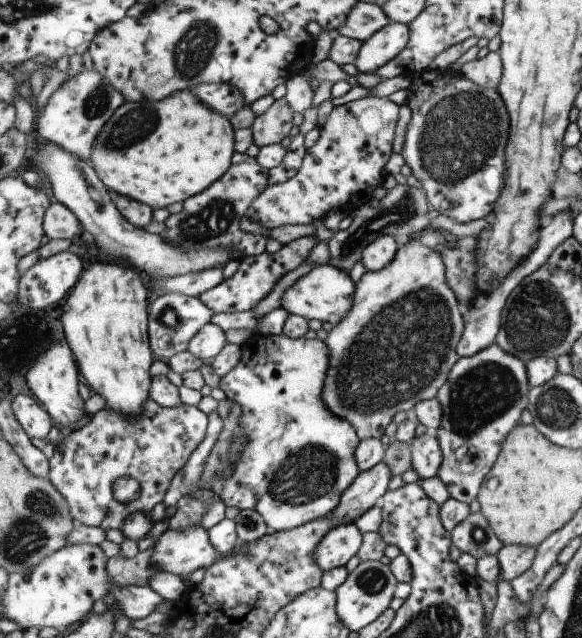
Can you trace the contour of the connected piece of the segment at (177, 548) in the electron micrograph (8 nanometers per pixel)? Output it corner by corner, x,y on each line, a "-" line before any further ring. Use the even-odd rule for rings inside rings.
193,524
185,529
169,529
158,538
152,563
161,572
191,575
199,567
207,569
226,555
215,549
208,530
199,524

